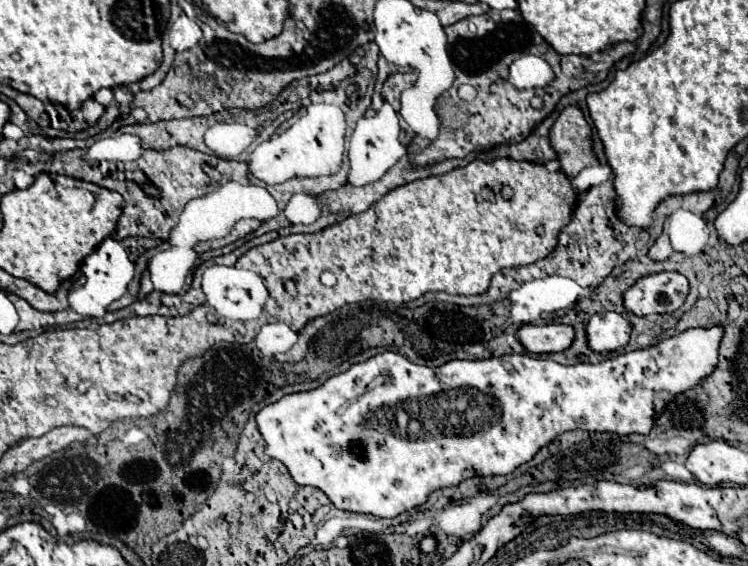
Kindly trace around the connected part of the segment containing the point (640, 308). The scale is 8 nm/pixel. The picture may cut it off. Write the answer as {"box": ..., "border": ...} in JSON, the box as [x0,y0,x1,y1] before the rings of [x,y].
{"box":[624,272,688,316],"border":[[[660,272],[640,278],[624,292],[624,306],[636,316],[672,314],[688,296],[688,280],[678,272]]]}

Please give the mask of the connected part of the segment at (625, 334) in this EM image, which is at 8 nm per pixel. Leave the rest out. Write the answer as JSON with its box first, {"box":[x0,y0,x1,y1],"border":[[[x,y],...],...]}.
{"box":[586,312,630,354],"border":[[[616,312],[594,314],[586,324],[588,348],[598,354],[614,352],[628,344],[630,340],[630,322]]]}

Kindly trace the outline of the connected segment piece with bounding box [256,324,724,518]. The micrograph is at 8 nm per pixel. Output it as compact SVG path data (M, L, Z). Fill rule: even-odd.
M720 324L712 328L688 328L672 338L664 338L652 348L626 352L600 364L574 366L562 366L554 360L532 358L528 354L508 354L486 360L450 360L444 366L430 368L412 364L404 356L388 350L354 364L350 370L338 376L328 378L316 390L286 394L278 402L264 406L256 414L256 424L266 442L266 454L280 460L298 484L308 484L322 490L340 510L372 514L378 518L394 518L400 512L424 504L432 490L456 486L474 474L494 476L514 472L542 446L566 430L580 428L590 432L614 432L618 436L650 434L658 416L654 394L680 394L696 388L706 376L714 372L722 336L724 326ZM374 412L376 424L370 426L368 420ZM428 412L434 414L434 420L440 420L438 428L424 428ZM446 416L448 420L454 416L458 434L446 434ZM484 428L486 442L460 442L462 438L456 438L472 436L472 432L484 432Z

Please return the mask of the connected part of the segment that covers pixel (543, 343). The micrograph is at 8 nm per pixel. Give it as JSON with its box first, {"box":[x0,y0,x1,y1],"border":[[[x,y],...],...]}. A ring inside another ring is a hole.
{"box":[516,324,574,354],"border":[[[524,324],[520,326],[516,336],[530,354],[554,354],[564,352],[572,344],[574,330],[566,324]]]}

